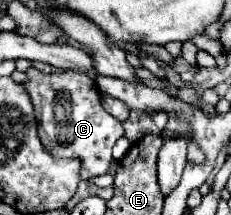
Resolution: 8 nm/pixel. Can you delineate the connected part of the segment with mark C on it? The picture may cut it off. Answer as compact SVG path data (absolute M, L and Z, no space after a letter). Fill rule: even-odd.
M35 68L27 70L29 80L23 84L33 100L37 122L39 122L39 138L43 146L59 158L77 158L81 160L81 178L91 180L93 176L101 176L109 172L113 162L111 148L123 136L123 126L117 118L101 106L101 94L95 82L83 72L53 72L43 74Z

